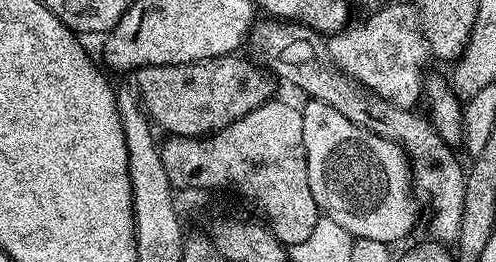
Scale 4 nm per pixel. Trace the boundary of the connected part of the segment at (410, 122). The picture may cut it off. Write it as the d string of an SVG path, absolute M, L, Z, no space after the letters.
M272 17L261 18L253 26L250 32L250 47L260 59L269 59L276 67L284 67L288 63L288 79L300 91L305 91L305 96L313 99L321 99L326 105L338 109L346 121L374 133L378 137L388 139L392 143L399 143L401 151L404 152L409 164L410 174L412 176L412 186L417 196L425 195L428 203L432 206L432 216L428 219L428 231L433 240L445 245L455 244L458 237L458 229L462 229L462 205L464 204L464 176L465 168L460 168L460 163L456 160L453 148L432 128L423 114L419 115L419 110L411 107L399 107L382 97L378 97L370 89L366 89L355 79L344 74L340 67L332 60L328 52L328 44L325 36L312 27L306 27L299 21L277 21Z

